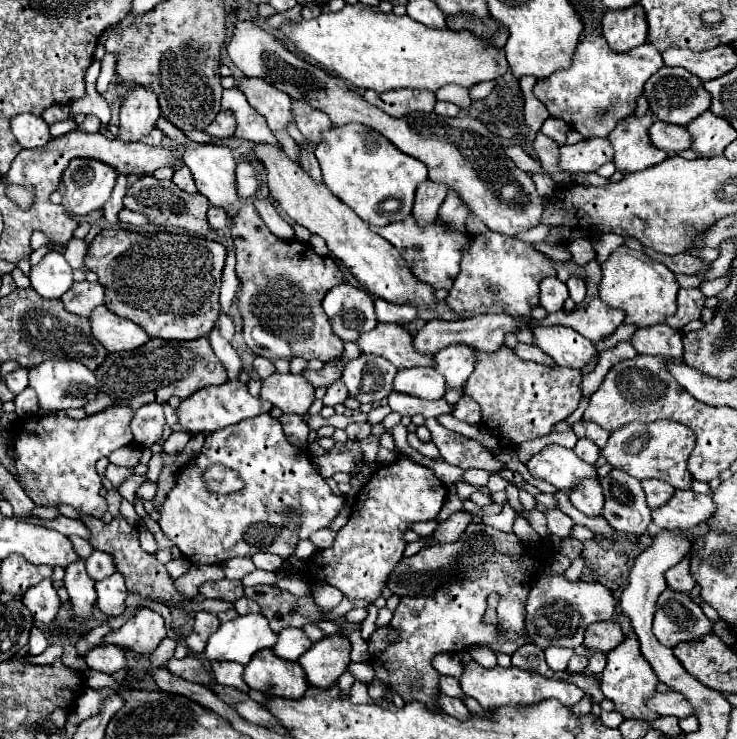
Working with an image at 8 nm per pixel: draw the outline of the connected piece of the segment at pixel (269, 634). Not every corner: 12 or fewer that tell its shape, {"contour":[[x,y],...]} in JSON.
{"contour":[[263,614],[225,622],[207,642],[207,662],[249,664],[277,634]]}

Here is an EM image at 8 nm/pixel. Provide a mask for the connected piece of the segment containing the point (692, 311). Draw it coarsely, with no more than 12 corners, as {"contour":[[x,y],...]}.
{"contour":[[681,288],[677,314],[667,320],[681,330],[701,318],[705,296],[699,288]]}

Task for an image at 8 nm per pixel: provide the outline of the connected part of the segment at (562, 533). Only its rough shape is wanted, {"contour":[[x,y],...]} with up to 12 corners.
{"contour":[[559,508],[547,510],[547,528],[569,538],[575,522]]}

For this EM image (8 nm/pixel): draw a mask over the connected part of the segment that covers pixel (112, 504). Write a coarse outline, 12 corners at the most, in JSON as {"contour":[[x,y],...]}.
{"contour":[[113,488],[105,495],[109,512],[119,514],[121,494]]}

